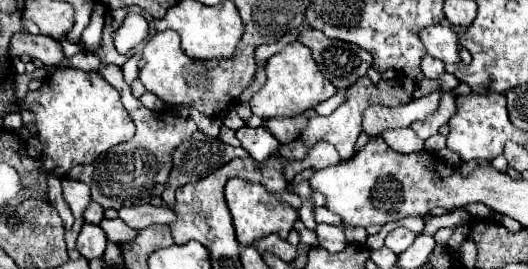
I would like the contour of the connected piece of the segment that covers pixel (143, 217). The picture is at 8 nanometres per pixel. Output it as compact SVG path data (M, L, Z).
M150 203L148 205L134 205L134 207L122 207L120 219L134 229L146 229L156 223L170 223L172 211L168 207L152 207Z

